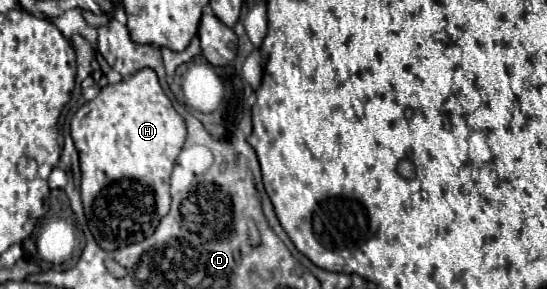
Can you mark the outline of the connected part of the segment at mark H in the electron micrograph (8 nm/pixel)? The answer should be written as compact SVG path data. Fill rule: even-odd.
M140 69L120 83L102 87L96 99L84 103L76 111L70 123L70 133L80 153L84 211L98 245L106 251L114 251L150 237L158 221L170 209L170 173L186 139L184 119L176 113L172 101L162 91L156 73L152 73L152 69Z

